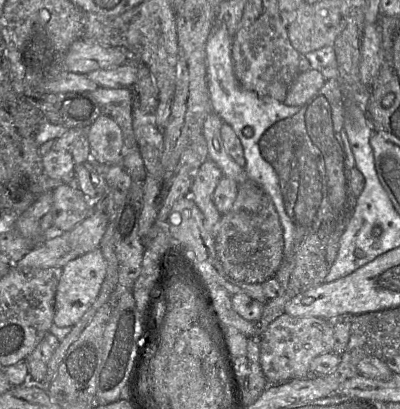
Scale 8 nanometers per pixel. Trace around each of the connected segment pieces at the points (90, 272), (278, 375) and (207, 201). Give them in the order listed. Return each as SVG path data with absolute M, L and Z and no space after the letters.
M100 248L69 261L62 268L57 286L53 325L62 328L77 324L99 296L106 272L107 262Z
M283 313L261 331L258 342L261 369L269 384L279 384L292 379L320 376L311 374L310 363L316 356L333 351L334 332L330 320Z
M208 158L199 168L190 191L190 197L202 212L205 227L208 232L213 232L222 214L214 204L213 194L223 173L219 166Z

